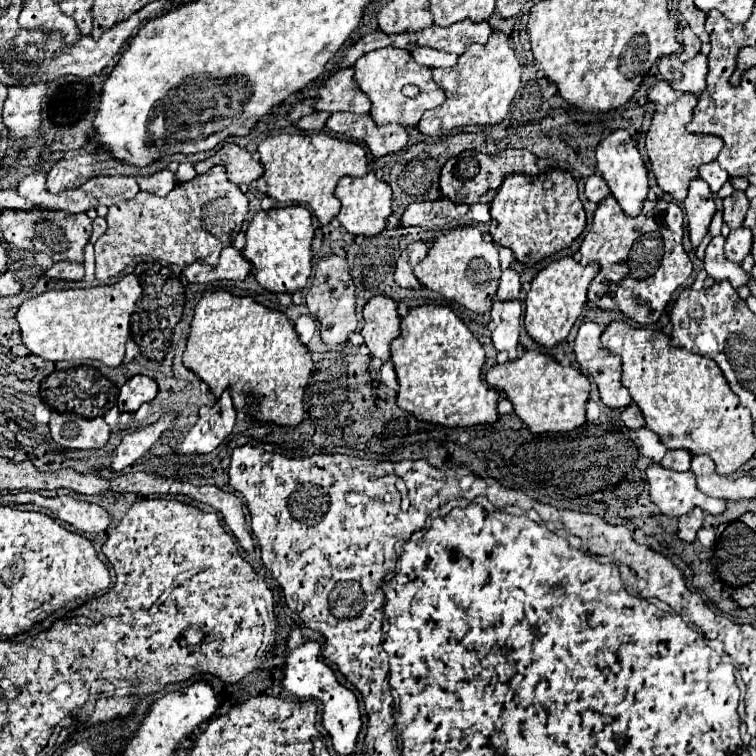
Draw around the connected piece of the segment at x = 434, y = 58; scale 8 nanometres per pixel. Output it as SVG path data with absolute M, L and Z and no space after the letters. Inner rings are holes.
M413 48L411 56L415 58L415 62L429 66L429 68L447 68L447 66L455 66L457 64L457 56L437 50L437 48Z

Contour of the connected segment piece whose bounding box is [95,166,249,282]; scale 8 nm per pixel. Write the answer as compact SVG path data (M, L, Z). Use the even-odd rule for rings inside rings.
M215 166L205 176L197 176L191 182L179 184L175 190L169 192L167 198L155 198L149 192L139 192L135 198L123 200L109 208L107 214L109 228L95 242L95 258L97 258L95 276L99 282L107 282L117 274L121 274L137 256L151 256L153 262L159 262L162 266L177 264L187 268L193 262L215 266L221 256L221 250L233 244L233 234L241 232L247 214L249 214L247 196L239 190L237 184L227 180L223 166Z

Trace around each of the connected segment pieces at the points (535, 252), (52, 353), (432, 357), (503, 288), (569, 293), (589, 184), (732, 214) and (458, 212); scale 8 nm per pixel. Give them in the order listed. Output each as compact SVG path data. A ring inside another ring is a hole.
M549 170L539 176L511 174L503 180L491 202L489 232L493 242L513 250L523 266L533 266L573 244L587 226L585 210L577 194L577 182L569 172Z
M135 274L123 276L113 286L45 292L21 304L17 312L21 340L33 354L51 362L89 358L117 368L125 358L125 344L131 338L129 320L139 298L141 286Z
M417 306L411 308L409 314L401 320L401 334L391 344L391 360L395 364L397 380L399 380L399 394L397 404L399 408L411 412L417 420L431 422L445 428L471 428L479 424L493 424L497 422L497 400L499 394L483 380L483 364L485 364L485 350L479 340L469 332L469 328L453 314L447 306Z
M513 268L503 270L501 284L499 284L499 290L497 290L497 300L517 300L519 294L521 294L519 274Z
M565 256L547 264L531 282L531 290L525 298L525 330L545 348L553 348L563 342L587 304L587 290L591 280L599 274L599 264L581 266L573 258Z
M593 174L593 176L589 176L589 178L585 180L585 196L587 196L589 202L599 204L599 202L605 200L609 194L611 194L611 192L609 192L609 186L605 184L605 180L603 180L601 176Z
M735 190L729 198L723 200L723 222L729 228L739 228L743 224L747 208L749 208L749 200L747 200L745 192Z
M441 198L437 202L415 202L411 204L403 218L401 226L403 228L439 228L451 220L459 220L463 214L469 212L467 204L455 204L447 198Z

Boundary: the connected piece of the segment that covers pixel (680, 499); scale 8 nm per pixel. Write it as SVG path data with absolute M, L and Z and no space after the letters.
M649 464L645 474L649 484L649 498L665 516L679 518L691 512L695 506L711 516L721 516L725 512L727 500L711 498L699 492L693 472L675 472L661 468L659 464Z

